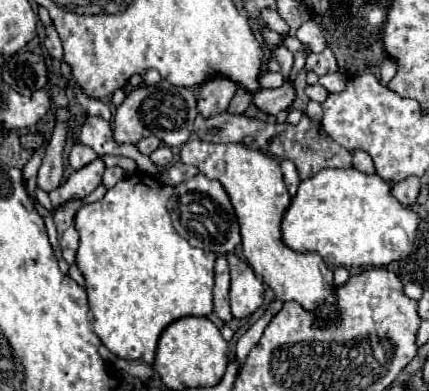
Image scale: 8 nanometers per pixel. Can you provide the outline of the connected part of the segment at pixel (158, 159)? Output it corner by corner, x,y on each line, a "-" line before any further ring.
159,146
155,152
153,152
153,164
155,166
167,166
167,164
171,164
171,160
173,160
173,154
171,154
171,148
169,146

